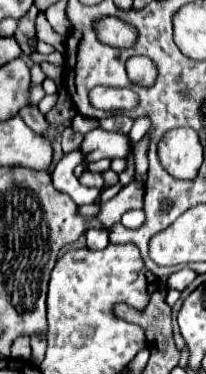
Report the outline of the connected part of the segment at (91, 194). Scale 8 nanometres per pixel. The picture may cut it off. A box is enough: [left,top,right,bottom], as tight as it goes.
[51,151,100,206]

